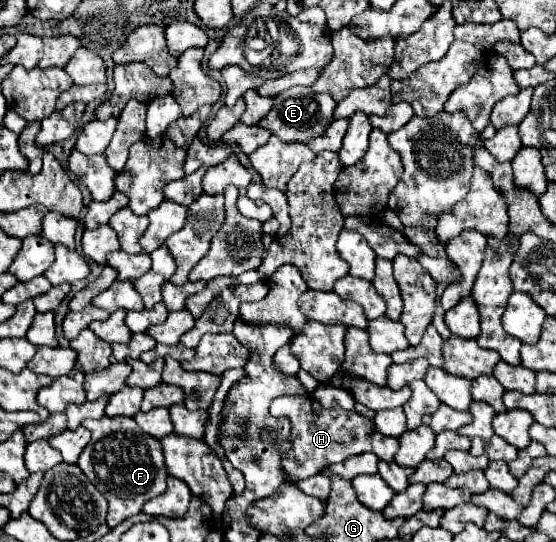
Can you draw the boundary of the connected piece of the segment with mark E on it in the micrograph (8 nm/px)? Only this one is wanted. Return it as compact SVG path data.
M291 87L273 97L273 109L259 121L259 127L269 129L285 143L291 143L291 141L307 143L309 139L325 133L325 129L333 121L335 105L337 103L329 95L315 93L311 87Z

